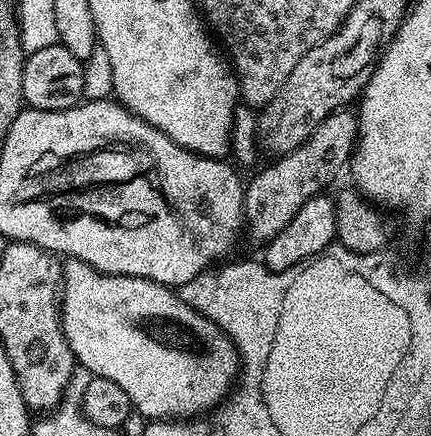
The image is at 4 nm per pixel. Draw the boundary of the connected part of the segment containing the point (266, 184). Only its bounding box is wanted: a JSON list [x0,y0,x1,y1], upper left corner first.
[243,108,358,243]

